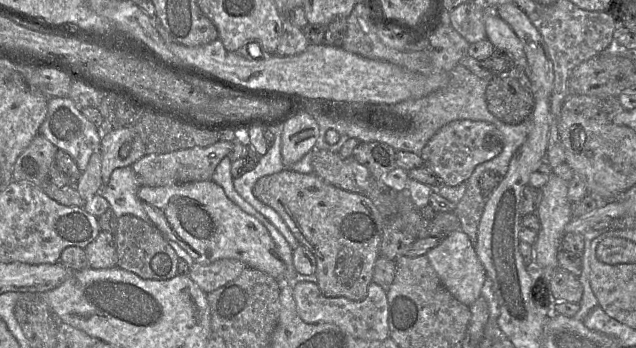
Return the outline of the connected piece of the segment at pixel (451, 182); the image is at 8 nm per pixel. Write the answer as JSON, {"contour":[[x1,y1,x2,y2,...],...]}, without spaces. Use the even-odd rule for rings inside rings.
{"contour":[[455,120,444,125,421,151,423,165,439,178,440,185,457,186,466,182,475,168,499,155,504,146,500,131,485,121]]}

